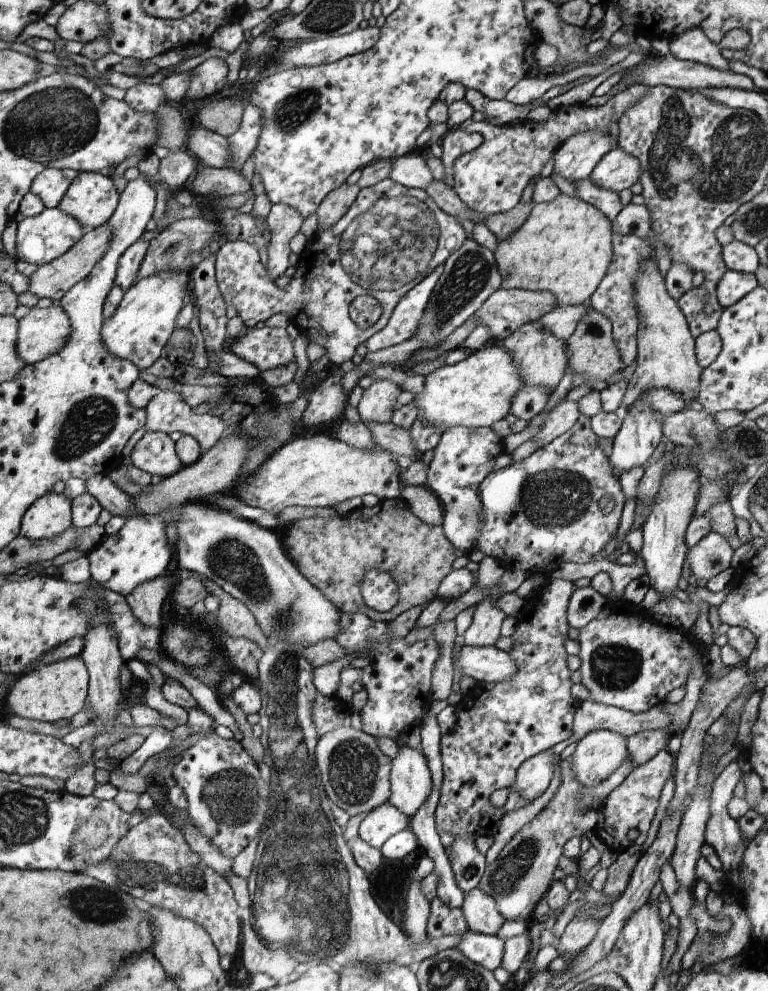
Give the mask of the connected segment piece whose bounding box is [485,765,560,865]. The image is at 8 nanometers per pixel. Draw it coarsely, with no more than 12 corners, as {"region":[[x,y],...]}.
{"region":[[560,766],[550,785],[528,805],[503,815],[486,864],[550,801],[560,785]]}

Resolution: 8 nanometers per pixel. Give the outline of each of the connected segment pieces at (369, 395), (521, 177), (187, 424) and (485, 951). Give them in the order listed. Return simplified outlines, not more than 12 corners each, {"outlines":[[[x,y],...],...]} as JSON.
{"outlines":[[[378,379],[357,406],[366,424],[390,422],[400,385]],[[650,88],[570,104],[544,122],[473,123],[454,163],[460,200],[512,210],[574,134],[608,131]],[[176,388],[145,406],[146,430],[180,431],[200,443],[201,455],[222,440],[228,424],[196,414]],[[464,933],[455,948],[493,971],[505,941],[497,935]]]}

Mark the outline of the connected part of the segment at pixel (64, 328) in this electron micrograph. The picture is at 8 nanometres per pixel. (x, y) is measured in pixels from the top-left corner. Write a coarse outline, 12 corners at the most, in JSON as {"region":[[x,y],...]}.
{"region":[[62,306],[32,307],[19,320],[19,354],[28,365],[71,341]]}

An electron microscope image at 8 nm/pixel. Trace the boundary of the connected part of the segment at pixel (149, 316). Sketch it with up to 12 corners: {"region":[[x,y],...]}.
{"region":[[158,272],[125,290],[104,342],[152,366],[188,300],[190,274]]}

